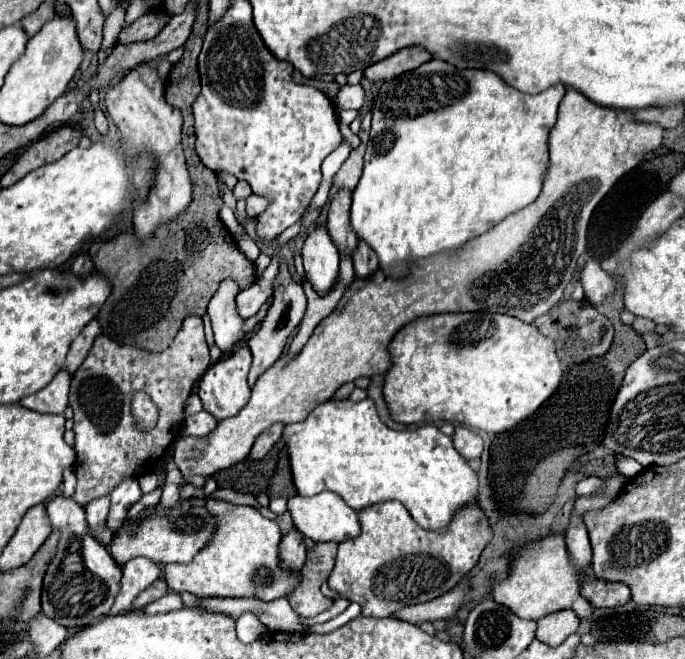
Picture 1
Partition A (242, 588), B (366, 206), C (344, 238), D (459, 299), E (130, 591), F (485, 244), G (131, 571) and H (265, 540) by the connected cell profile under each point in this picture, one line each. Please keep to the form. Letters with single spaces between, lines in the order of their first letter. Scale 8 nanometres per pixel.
A H
B
C
D F
E G

